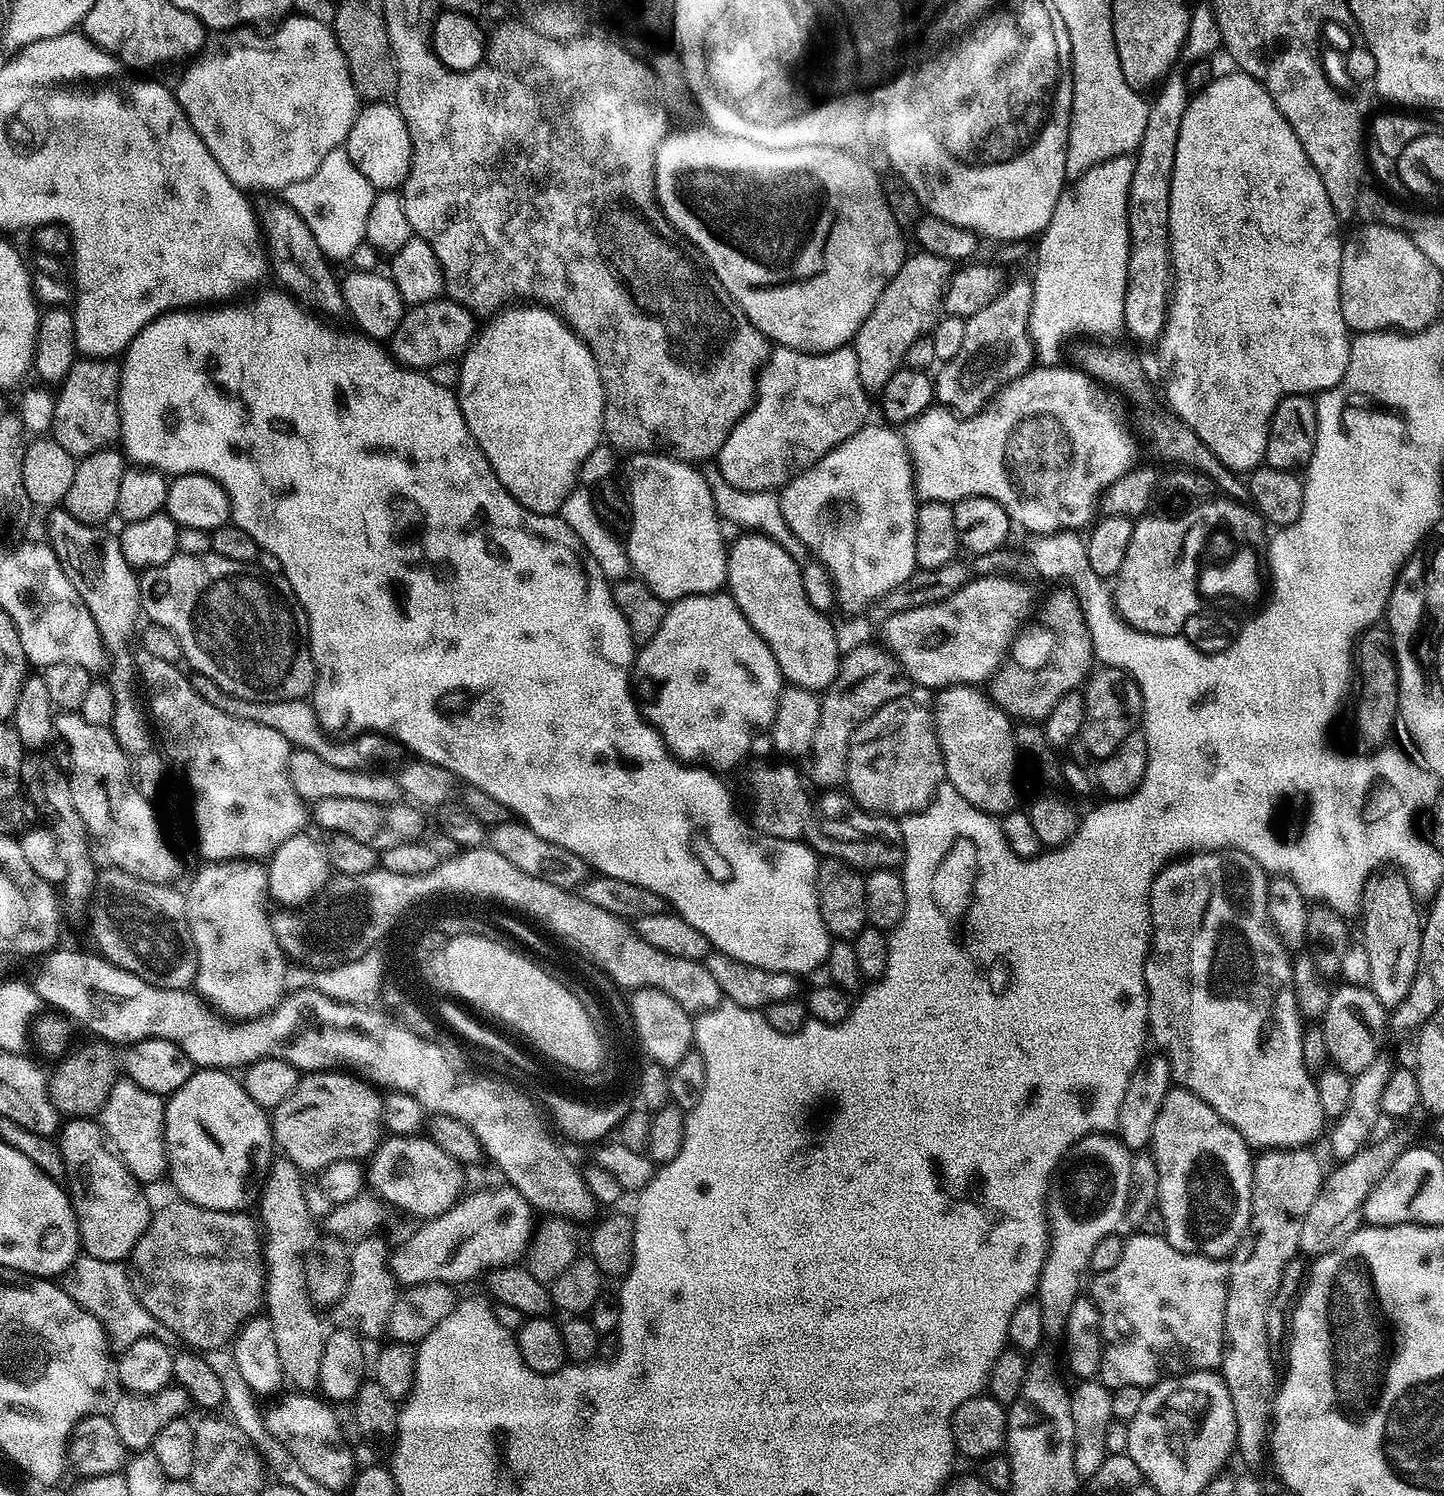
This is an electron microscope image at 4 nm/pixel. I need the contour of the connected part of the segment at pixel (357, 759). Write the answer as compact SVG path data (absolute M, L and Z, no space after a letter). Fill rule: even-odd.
M192 672L190 679L194 690L198 690L198 694L202 694L202 698L206 698L206 702L218 706L218 710L226 710L226 714L234 714L234 718L246 718L246 722L258 722L262 726L270 726L270 730L278 730L278 734L282 734L282 738L286 738L286 742L290 742L293 749L310 750L314 754L318 754L318 758L322 758L322 762L330 762L330 766L338 766L338 770L392 774L405 763L406 749L404 745L398 743L392 736L384 736L380 732L362 732L353 735L351 738L329 738L324 731L324 727L320 724L316 709L307 699L283 700L282 702L247 700L246 698L231 696L229 692L222 690L222 686L218 686L218 682L206 678L201 672Z

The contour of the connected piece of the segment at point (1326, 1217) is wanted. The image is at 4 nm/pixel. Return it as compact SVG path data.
M1407 1123L1393 1125L1391 1131L1381 1140L1364 1145L1353 1158L1341 1161L1335 1165L1336 1168L1332 1172L1327 1173L1313 1205L1306 1212L1306 1218L1302 1222L1299 1244L1305 1255L1317 1256L1332 1252L1361 1227L1364 1202L1373 1185L1380 1180L1389 1166L1415 1143L1411 1128L1404 1124Z

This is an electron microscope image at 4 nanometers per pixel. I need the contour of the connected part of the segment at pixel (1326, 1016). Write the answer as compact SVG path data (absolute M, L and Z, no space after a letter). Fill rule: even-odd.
M1341 983L1341 988L1333 987L1329 1004L1322 1017L1322 1027L1326 1034L1326 1046L1328 1055L1335 1067L1347 1076L1354 1077L1362 1074L1370 1062L1381 1055L1382 1048L1376 1041L1376 1032L1372 1028L1385 1027L1386 1009L1382 1002L1372 993L1371 988L1363 984Z

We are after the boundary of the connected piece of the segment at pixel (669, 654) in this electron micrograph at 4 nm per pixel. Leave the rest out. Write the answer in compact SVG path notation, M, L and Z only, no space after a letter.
M724 590L671 601L667 605L662 618L662 626L658 626L658 634L654 634L649 640L643 641L642 647L636 653L634 692L638 697L640 714L660 733L668 751L677 760L689 766L703 766L709 770L721 770L720 768L732 768L743 756L747 757L750 753L750 742L753 736L759 731L767 729L776 716L781 687L780 667L770 650L770 646L766 646L766 642L762 642L760 635L750 626L750 622L746 622L742 610L738 610L734 598Z

